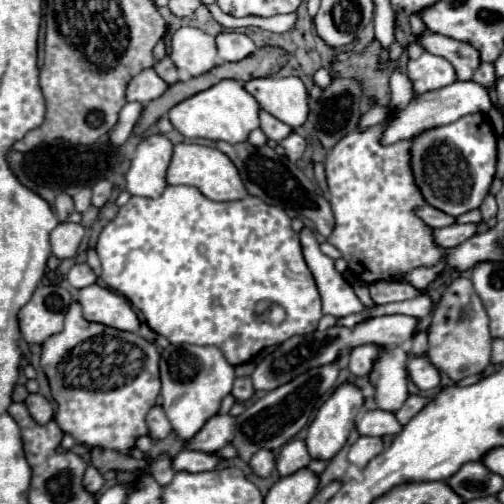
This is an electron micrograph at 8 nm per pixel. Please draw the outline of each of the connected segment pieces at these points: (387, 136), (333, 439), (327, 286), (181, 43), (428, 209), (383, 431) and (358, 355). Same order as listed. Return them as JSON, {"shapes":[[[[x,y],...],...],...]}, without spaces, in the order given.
{"shapes":[[[[455,80],[453,84],[445,86],[445,88],[439,88],[439,90],[433,90],[433,92],[425,92],[421,94],[417,100],[413,100],[407,108],[399,110],[395,114],[395,118],[389,122],[385,134],[383,134],[383,144],[393,144],[397,140],[405,140],[405,138],[413,138],[415,134],[421,134],[425,130],[431,130],[431,128],[439,128],[439,126],[445,126],[445,124],[451,124],[455,120],[459,120],[461,116],[467,116],[467,114],[475,114],[475,112],[483,112],[483,114],[489,114],[489,110],[493,108],[493,102],[491,102],[491,96],[489,96],[489,90],[473,80]]],[[[343,384],[339,386],[331,398],[319,408],[313,424],[309,426],[307,430],[307,438],[305,438],[305,444],[307,444],[307,450],[311,454],[311,458],[317,458],[317,460],[325,460],[329,462],[347,442],[349,438],[349,432],[353,430],[355,426],[355,420],[357,420],[357,410],[363,406],[363,394],[357,386],[353,384]]],[[[309,228],[301,232],[301,246],[303,246],[305,262],[313,272],[313,278],[317,282],[317,288],[323,300],[323,314],[343,318],[343,316],[361,312],[365,306],[355,296],[353,288],[335,270],[333,260],[319,250],[319,242],[315,240]]],[[[179,28],[171,34],[171,60],[179,70],[201,76],[219,64],[215,38],[197,28]]],[[[429,204],[421,206],[421,208],[417,210],[417,214],[419,214],[419,218],[423,218],[423,220],[425,220],[429,226],[433,226],[433,228],[445,228],[445,226],[451,226],[451,224],[457,220],[455,216],[449,216],[449,214],[441,212],[441,210],[437,210],[437,208],[429,206]]],[[[371,410],[359,416],[357,430],[363,436],[397,436],[403,430],[403,426],[397,422],[393,412]]],[[[363,344],[351,350],[349,354],[349,364],[347,368],[351,370],[353,376],[367,376],[379,356],[379,346],[377,344]]]]}

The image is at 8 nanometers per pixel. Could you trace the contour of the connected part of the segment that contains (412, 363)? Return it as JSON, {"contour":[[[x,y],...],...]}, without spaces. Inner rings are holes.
{"contour":[[[415,356],[409,360],[409,376],[417,384],[419,390],[437,388],[441,382],[439,370],[431,364],[431,360],[427,356]]]}

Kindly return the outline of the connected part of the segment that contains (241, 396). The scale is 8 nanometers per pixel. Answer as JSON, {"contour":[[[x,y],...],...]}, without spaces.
{"contour":[[[241,376],[241,378],[235,378],[235,384],[233,384],[233,396],[239,400],[239,402],[247,402],[251,396],[253,396],[255,388],[251,384],[251,378],[249,376]]]}

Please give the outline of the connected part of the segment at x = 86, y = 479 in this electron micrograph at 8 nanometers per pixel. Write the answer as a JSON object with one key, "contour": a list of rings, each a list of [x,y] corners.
{"contour":[[[87,466],[87,470],[85,470],[85,476],[83,476],[83,486],[85,486],[85,490],[89,490],[89,492],[99,492],[101,490],[101,486],[103,486],[103,476],[93,468],[93,466]]]}

